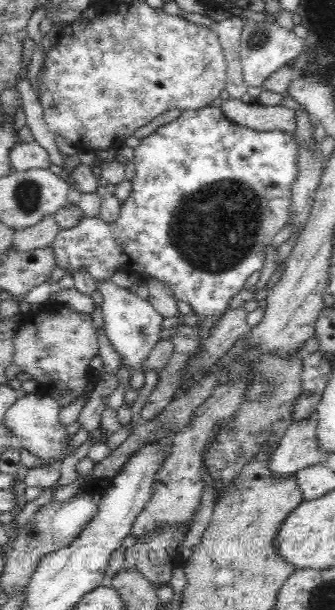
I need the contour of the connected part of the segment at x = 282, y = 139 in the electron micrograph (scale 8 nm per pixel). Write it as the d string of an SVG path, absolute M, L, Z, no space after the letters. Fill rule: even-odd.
M213 106L207 108L199 108L197 110L183 110L182 115L176 121L159 127L150 137L143 138L141 145L135 148L135 176L132 180L131 197L127 199L125 205L121 205L121 214L118 223L113 226L107 226L101 222L100 218L84 218L73 228L67 228L58 232L54 241L51 243L52 253L55 253L55 265L64 267L73 274L75 270L84 269L86 273L91 274L95 281L105 281L110 278L116 271L121 271L125 265L125 272L137 271L139 277L149 275L155 277L165 283L173 292L173 295L179 301L185 301L189 304L192 312L197 315L199 323L192 331L198 332L196 335L196 350L192 353L191 359L187 362L187 367L195 362L201 355L201 349L205 347L207 339L211 337L217 321L225 315L230 308L231 299L238 293L243 291L247 279L253 273L260 272L265 261L267 249L273 243L275 236L290 221L291 211L291 191L293 191L293 183L299 177L299 155L300 145L295 138L295 132L287 131L254 131L247 127L243 127L230 121L223 113L221 108Z

